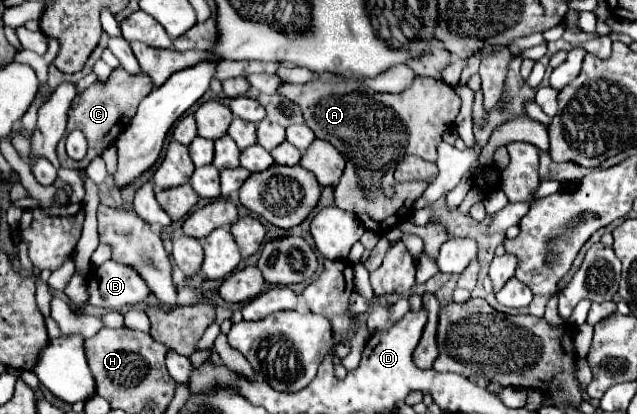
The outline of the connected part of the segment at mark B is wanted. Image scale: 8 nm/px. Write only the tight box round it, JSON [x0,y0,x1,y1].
[89,261,151,311]

